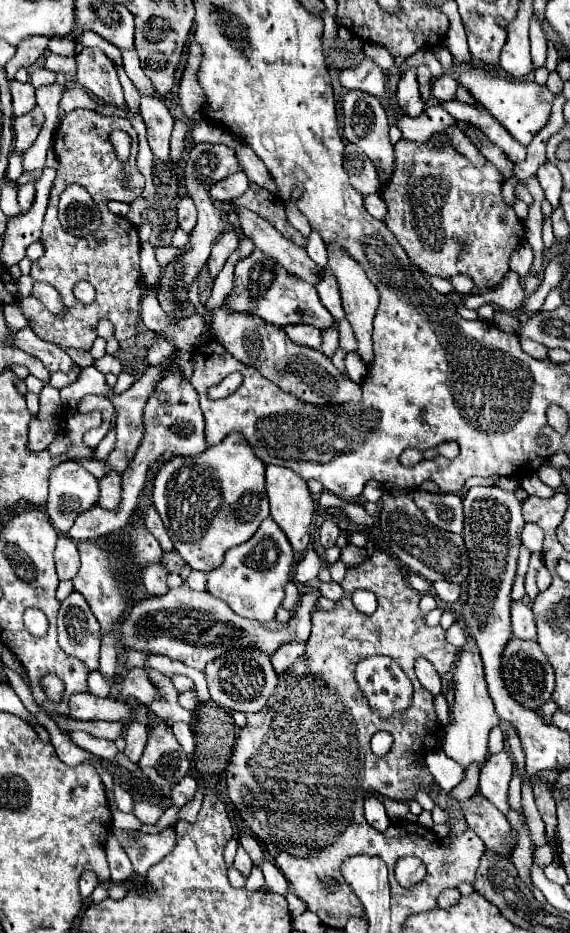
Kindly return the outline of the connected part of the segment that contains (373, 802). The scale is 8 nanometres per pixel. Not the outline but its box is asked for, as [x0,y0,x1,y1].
[365,797,391,831]

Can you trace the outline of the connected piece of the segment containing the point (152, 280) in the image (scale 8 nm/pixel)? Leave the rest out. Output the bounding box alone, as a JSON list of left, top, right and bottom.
[140,242,162,287]

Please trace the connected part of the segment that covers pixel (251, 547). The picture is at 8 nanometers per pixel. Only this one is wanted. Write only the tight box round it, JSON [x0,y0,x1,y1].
[207,517,293,621]

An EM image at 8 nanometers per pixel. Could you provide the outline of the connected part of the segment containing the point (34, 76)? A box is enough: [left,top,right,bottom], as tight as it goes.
[31,67,55,87]

